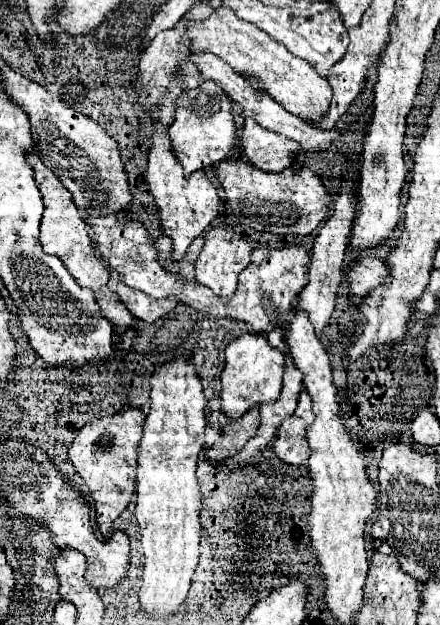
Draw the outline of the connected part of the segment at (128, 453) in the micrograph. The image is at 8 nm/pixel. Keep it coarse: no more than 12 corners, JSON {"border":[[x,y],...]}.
{"border":[[140,409],[86,423],[50,459],[72,483],[72,464],[96,505],[98,529],[136,491]]}

